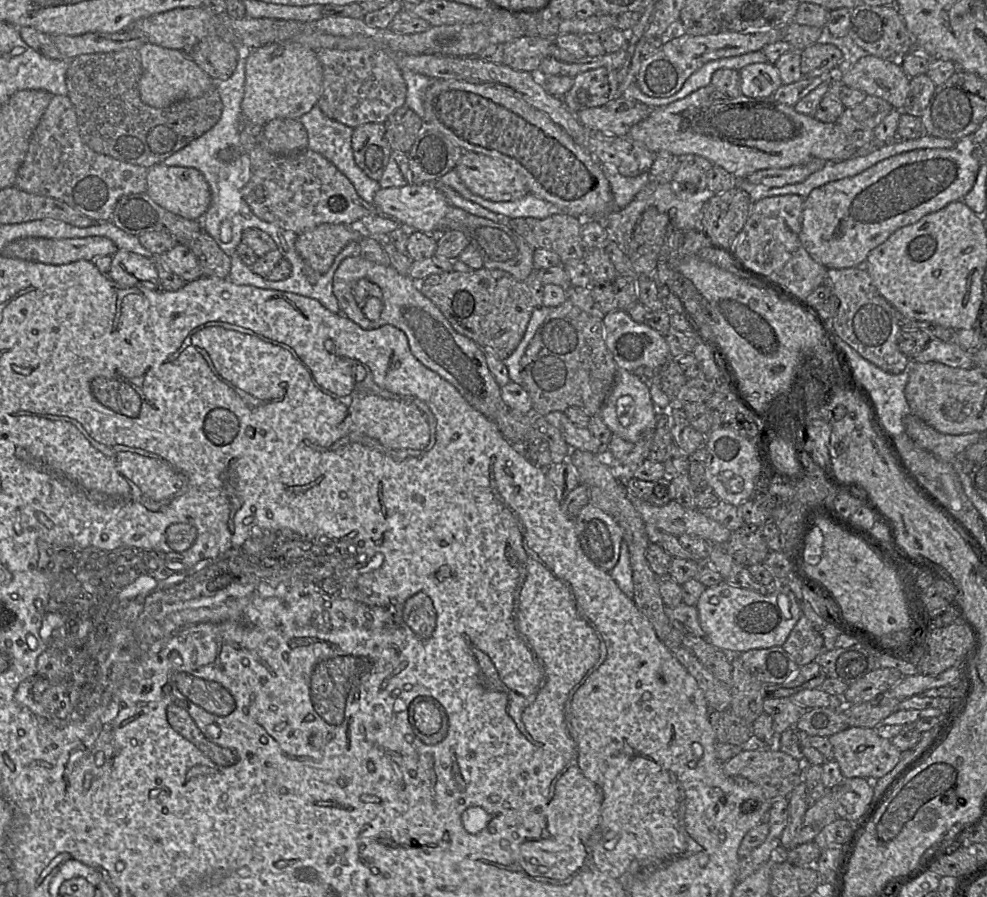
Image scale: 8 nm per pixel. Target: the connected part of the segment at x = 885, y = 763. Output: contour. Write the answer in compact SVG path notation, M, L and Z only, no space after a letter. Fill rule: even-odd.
M849 726L828 738L833 747L833 759L839 764L845 779L877 780L889 773L900 760L901 751L889 739L880 737L875 728Z

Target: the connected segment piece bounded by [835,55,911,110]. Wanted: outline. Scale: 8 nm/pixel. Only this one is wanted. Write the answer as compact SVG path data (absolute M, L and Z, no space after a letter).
M867 55L850 67L835 71L835 79L869 96L887 101L893 109L902 110L909 94L911 78L906 75L898 59Z

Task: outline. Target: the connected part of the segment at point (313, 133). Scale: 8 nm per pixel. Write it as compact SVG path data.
M318 106L299 118L308 135L307 149L321 154L330 161L353 184L358 195L368 203L374 203L374 196L379 190L379 182L369 178L355 163L351 139L353 128L328 118Z

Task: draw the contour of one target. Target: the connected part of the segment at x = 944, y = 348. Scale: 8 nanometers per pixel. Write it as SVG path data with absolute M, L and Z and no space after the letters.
M932 339L927 346L915 355L914 362L937 362L950 367L971 368L971 351L967 351L957 343L945 343Z

